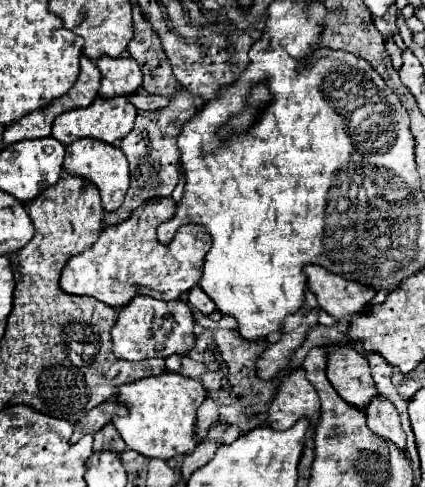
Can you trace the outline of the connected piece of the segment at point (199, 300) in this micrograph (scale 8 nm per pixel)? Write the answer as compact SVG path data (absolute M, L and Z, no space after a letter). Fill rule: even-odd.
M194 286L194 288L188 292L188 302L190 302L196 310L200 310L202 314L212 314L212 312L214 312L214 302L212 302L198 286Z

